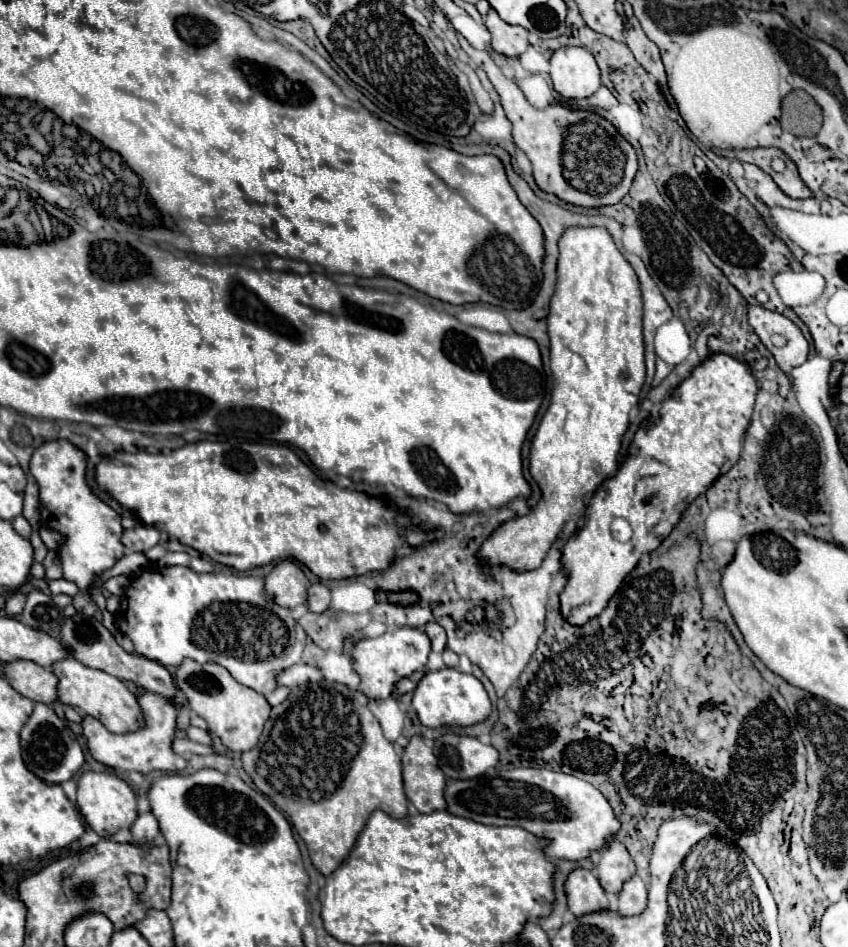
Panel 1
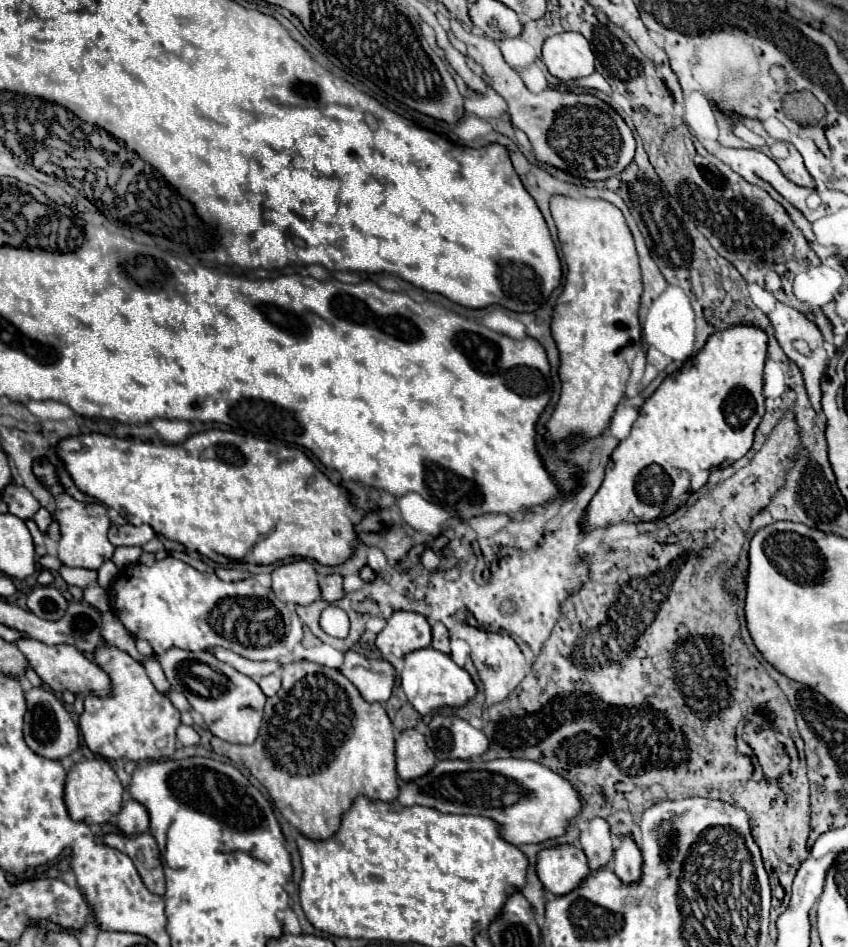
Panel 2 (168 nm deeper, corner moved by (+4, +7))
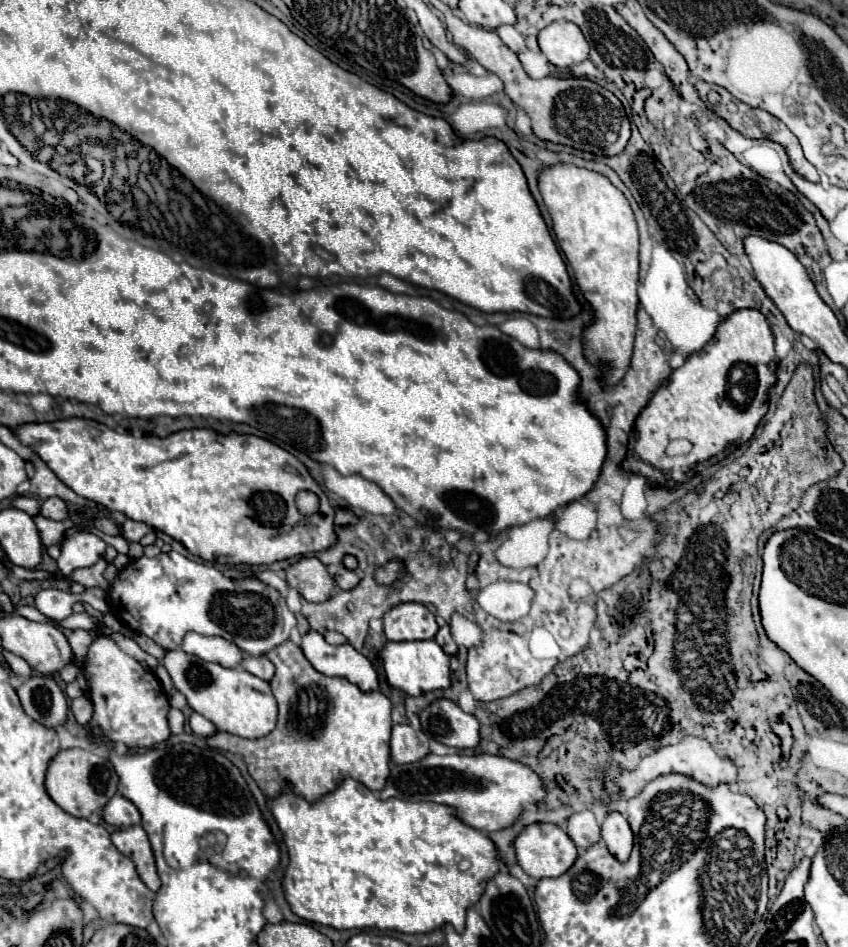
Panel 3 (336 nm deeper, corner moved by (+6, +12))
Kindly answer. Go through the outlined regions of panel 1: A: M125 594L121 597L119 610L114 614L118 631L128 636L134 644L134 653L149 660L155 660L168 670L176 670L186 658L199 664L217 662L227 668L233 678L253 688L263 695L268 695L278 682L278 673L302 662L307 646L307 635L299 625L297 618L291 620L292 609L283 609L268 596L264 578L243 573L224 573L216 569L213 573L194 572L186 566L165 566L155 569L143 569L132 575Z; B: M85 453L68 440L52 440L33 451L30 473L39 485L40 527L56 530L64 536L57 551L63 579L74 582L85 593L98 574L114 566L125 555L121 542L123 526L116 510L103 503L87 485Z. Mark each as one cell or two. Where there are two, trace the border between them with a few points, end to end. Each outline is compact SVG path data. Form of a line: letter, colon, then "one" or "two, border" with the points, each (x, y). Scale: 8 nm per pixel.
A: one
B: one

